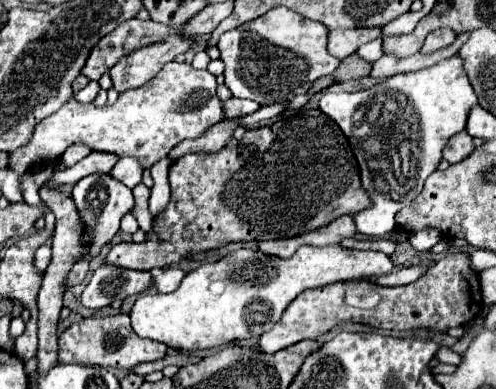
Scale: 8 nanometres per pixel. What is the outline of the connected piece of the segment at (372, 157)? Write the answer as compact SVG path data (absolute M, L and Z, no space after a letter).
M459 55L443 59L441 63L419 69L415 73L395 75L375 87L355 91L355 93L323 93L321 111L327 113L347 135L355 159L361 171L361 183L371 199L371 207L353 215L357 231L369 237L385 237L395 229L395 213L409 205L423 189L425 179L437 169L441 161L441 149L447 139L465 129L469 109L477 105L477 95L463 73L463 61Z

